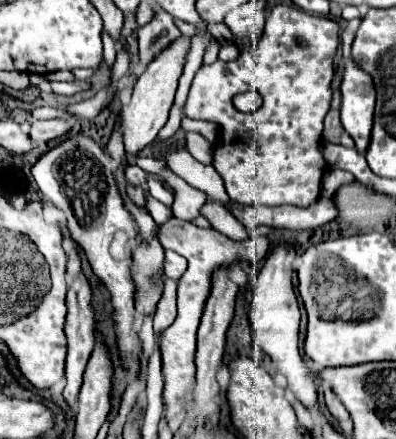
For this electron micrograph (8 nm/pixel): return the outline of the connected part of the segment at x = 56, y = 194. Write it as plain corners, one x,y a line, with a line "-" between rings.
79,133
71,139
61,141
53,149
49,149
45,155
41,155
39,161
31,167
31,173
43,197
65,211
67,227
73,241
83,249
87,261
91,263
93,273
101,279
101,283
111,293
117,349
119,349
123,369
127,373
141,373
143,365
139,363
139,357
137,357
141,351
141,339
139,339
139,325
135,321
137,289
135,289
135,281
131,281
133,261
131,257
115,259
111,255
111,243
117,231
125,231
129,235
129,243
133,243
137,237
135,219
131,211
125,207
125,199
117,187
115,171
119,167
121,165
107,153
107,149
97,145
91,137

